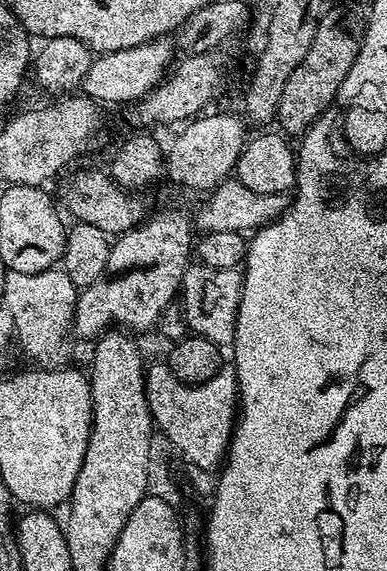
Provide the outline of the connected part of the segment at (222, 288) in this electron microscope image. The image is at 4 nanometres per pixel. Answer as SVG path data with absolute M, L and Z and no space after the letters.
M193 264L186 269L181 281L179 302L184 309L185 323L194 335L211 340L222 348L232 343L237 327L242 277L242 271L237 268L216 270L210 266Z

